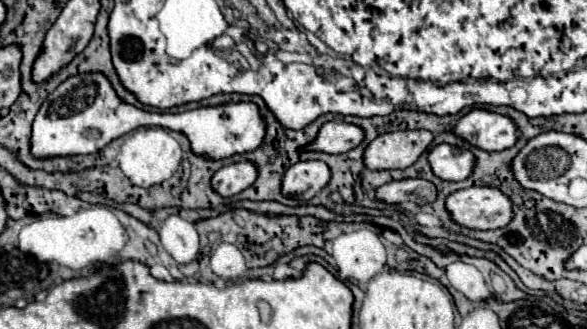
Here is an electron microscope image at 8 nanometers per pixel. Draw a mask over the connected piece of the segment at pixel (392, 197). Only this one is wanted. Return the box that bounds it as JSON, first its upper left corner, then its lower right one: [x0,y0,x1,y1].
[375,179,437,205]

